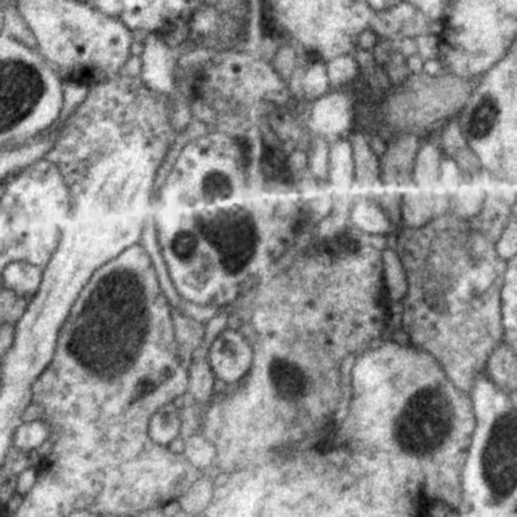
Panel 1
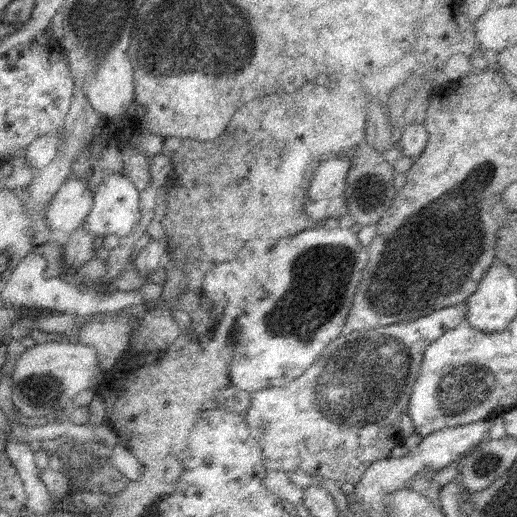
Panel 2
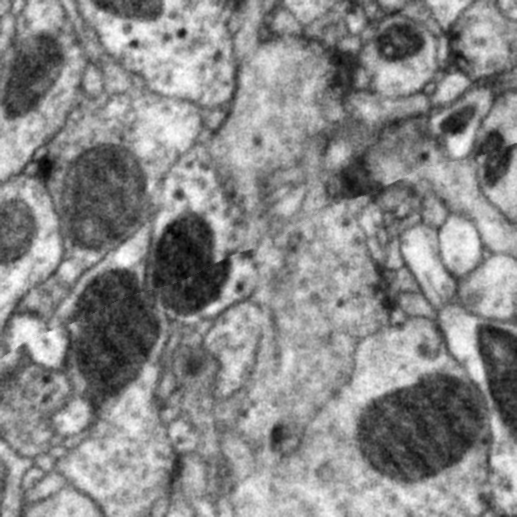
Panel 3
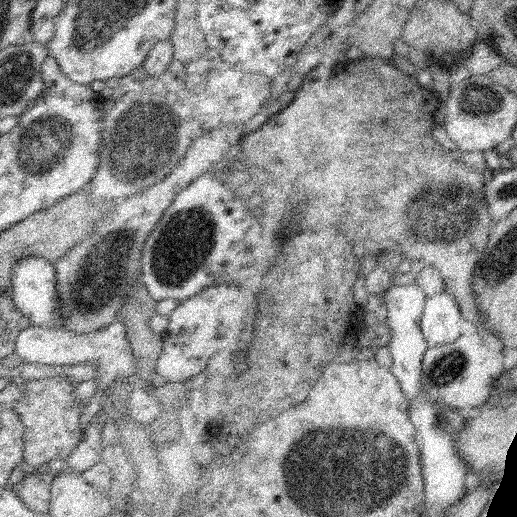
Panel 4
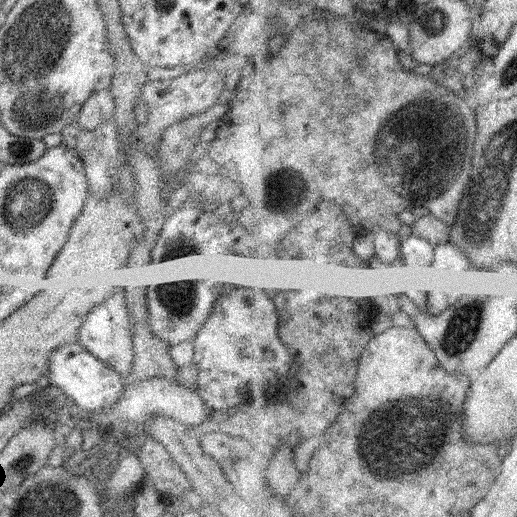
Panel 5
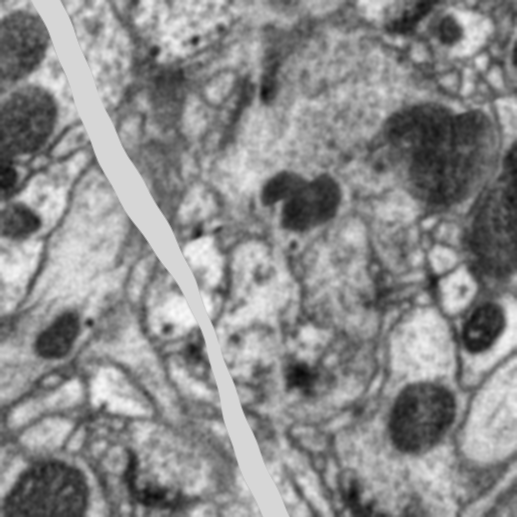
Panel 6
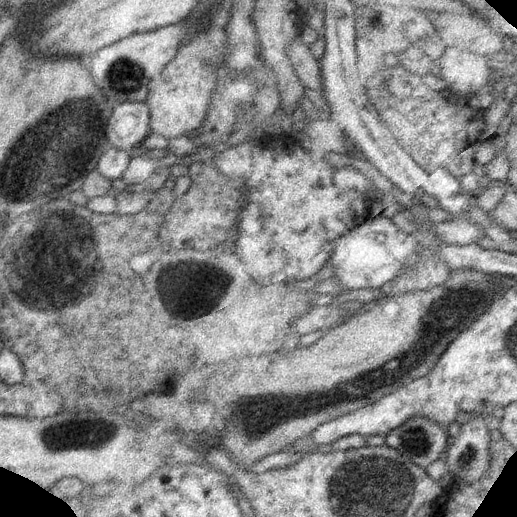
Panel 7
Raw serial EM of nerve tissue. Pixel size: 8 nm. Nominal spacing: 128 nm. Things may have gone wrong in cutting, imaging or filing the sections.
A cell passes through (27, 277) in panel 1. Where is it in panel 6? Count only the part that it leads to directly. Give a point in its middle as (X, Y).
(112, 392)

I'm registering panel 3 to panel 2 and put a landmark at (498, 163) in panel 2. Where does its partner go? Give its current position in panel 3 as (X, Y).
(93, 446)

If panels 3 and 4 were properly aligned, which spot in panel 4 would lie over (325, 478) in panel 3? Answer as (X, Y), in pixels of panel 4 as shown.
(240, 488)

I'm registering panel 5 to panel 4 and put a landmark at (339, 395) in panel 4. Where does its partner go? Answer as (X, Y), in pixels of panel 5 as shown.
(379, 372)

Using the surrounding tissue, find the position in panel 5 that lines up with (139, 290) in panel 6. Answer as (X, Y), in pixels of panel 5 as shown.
(137, 297)

